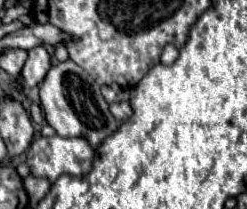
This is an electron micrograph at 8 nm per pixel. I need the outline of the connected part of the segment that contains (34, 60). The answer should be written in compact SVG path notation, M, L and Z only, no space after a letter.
M37 46L37 48L29 50L29 58L27 58L23 72L21 72L23 84L29 88L37 86L45 78L49 66L51 66L51 52L47 48Z

